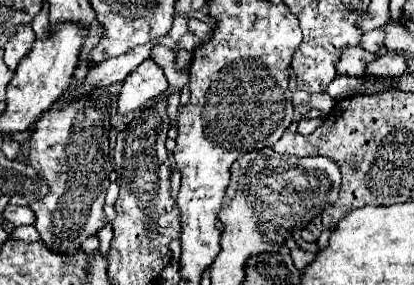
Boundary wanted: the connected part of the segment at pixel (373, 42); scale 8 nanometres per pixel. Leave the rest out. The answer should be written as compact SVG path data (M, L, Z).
M380 27L380 29L364 33L364 37L360 41L360 47L370 51L370 53L378 53L384 47L384 39L386 39L386 31L384 31L384 27Z

